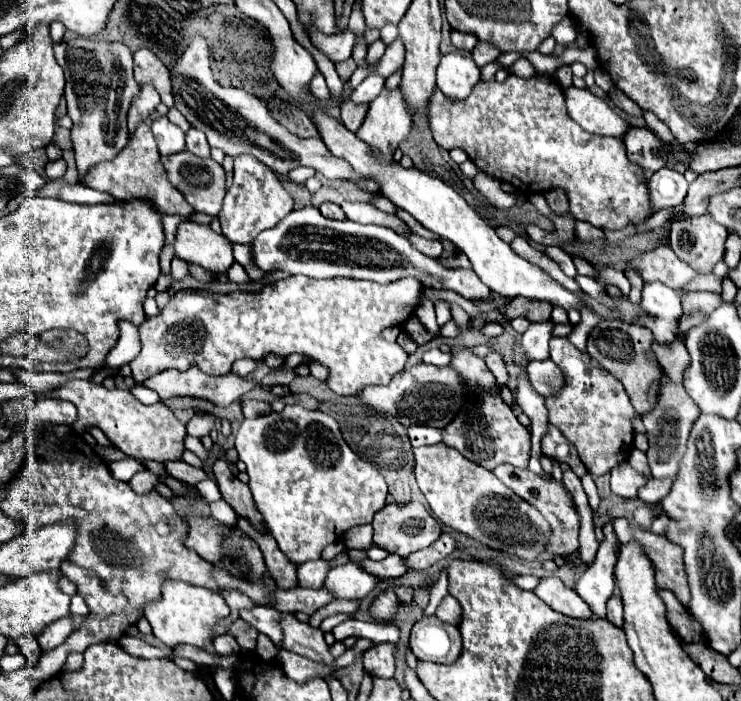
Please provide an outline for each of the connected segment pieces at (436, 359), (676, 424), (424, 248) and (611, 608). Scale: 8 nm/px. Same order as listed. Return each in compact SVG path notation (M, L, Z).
M433 348L433 350L425 352L423 362L425 362L425 364L433 364L433 366L447 366L447 364L451 362L451 354L445 354L445 352Z
M681 338L673 340L671 344L659 344L653 342L653 352L657 356L657 362L661 366L661 378L659 378L659 400L655 408L651 408L649 414L643 414L643 426L647 430L649 438L649 468L653 478L671 478L679 474L679 464L683 460L683 452L687 450L687 436L691 432L691 424L699 418L699 406L687 396L687 390L683 388L683 372L689 364L689 352L685 348L685 342Z
M401 234L401 236L409 238L411 244L413 244L419 252L423 252L425 256L429 256L429 258L439 258L441 252L443 252L443 246L441 246L439 240L427 240L427 238L421 238L421 236L417 236L417 234Z
M613 596L607 602L607 620L613 622L615 626L623 626L623 604L619 596Z

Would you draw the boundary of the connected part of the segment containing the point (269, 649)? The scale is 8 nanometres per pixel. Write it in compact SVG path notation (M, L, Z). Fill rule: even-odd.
M259 633L255 653L260 660L273 662L276 660L278 651L278 648L276 648L276 646L267 636Z

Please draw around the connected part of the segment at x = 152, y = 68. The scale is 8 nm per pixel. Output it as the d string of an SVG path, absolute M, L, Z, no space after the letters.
M141 48L133 54L134 76L140 87L152 84L168 108L174 106L170 72L149 48Z

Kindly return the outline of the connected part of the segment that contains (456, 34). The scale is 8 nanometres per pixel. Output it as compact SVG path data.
M453 30L453 32L451 32L451 42L453 42L455 48L471 52L471 50L477 46L479 38L477 38L477 36L471 36L471 32L459 32L459 30Z

